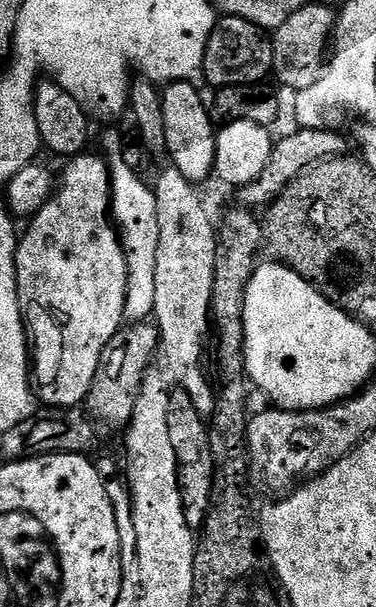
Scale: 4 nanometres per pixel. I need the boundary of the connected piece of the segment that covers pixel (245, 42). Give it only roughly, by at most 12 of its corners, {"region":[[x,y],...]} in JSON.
{"region":[[220,17],[203,68],[215,88],[262,83],[275,70],[272,35]]}

